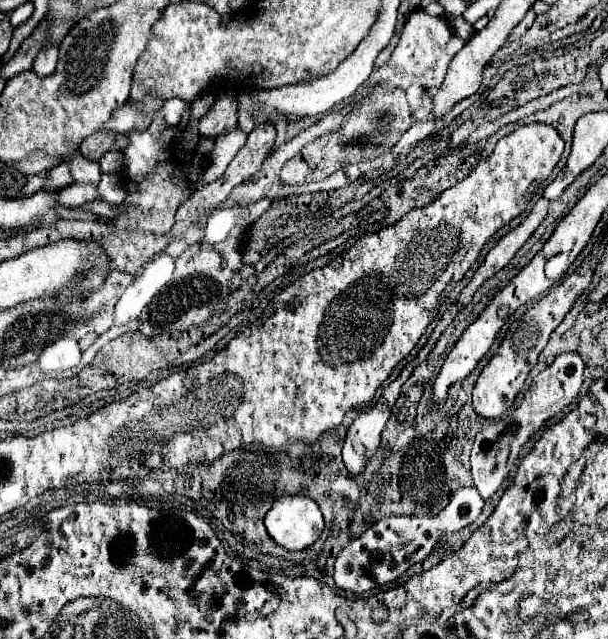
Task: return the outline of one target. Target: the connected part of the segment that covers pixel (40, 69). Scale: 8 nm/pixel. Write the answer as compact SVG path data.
M58 47L56 49L42 49L32 65L32 71L38 75L38 77L46 77L50 73L54 73L54 67L56 67L56 59L58 59Z

